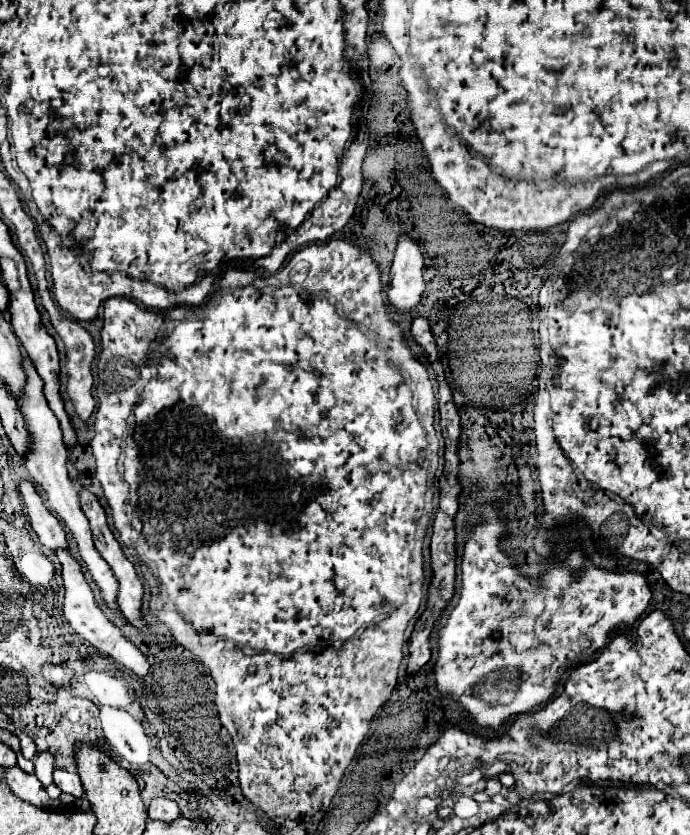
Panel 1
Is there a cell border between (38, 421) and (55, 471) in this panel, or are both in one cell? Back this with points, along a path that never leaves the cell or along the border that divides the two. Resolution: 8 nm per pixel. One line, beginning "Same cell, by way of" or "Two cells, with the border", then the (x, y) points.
Same cell, by way of (43, 448)

